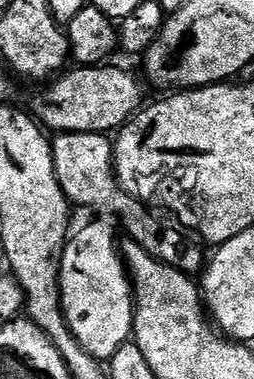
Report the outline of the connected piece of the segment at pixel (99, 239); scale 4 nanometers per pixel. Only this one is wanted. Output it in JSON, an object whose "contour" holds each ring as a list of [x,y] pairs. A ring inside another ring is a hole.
{"contour":[[[98,220],[80,231],[73,233],[64,247],[62,268],[60,269],[60,304],[64,308],[64,315],[72,335],[82,344],[90,356],[98,360],[112,359],[124,343],[127,343],[134,334],[134,291],[132,279],[128,277],[128,268],[124,265],[124,256],[121,247],[116,246],[118,230],[111,221]]]}

